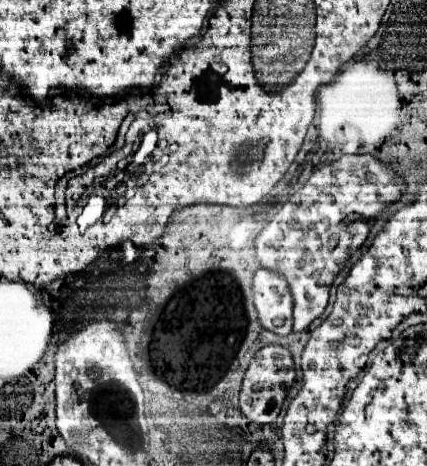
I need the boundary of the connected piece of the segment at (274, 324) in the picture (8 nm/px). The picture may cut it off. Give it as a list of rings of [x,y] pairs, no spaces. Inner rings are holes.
[[[260,268],[254,276],[254,304],[266,330],[288,336],[292,332],[292,292],[282,274]]]

